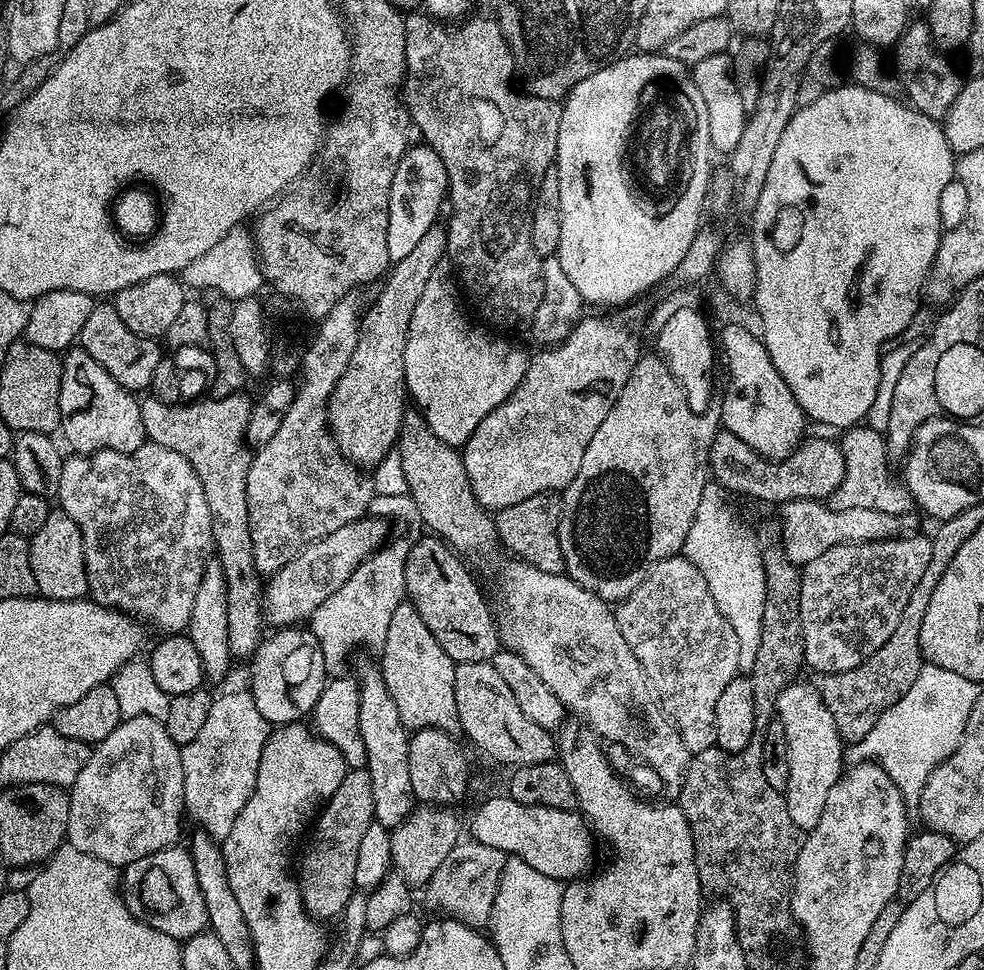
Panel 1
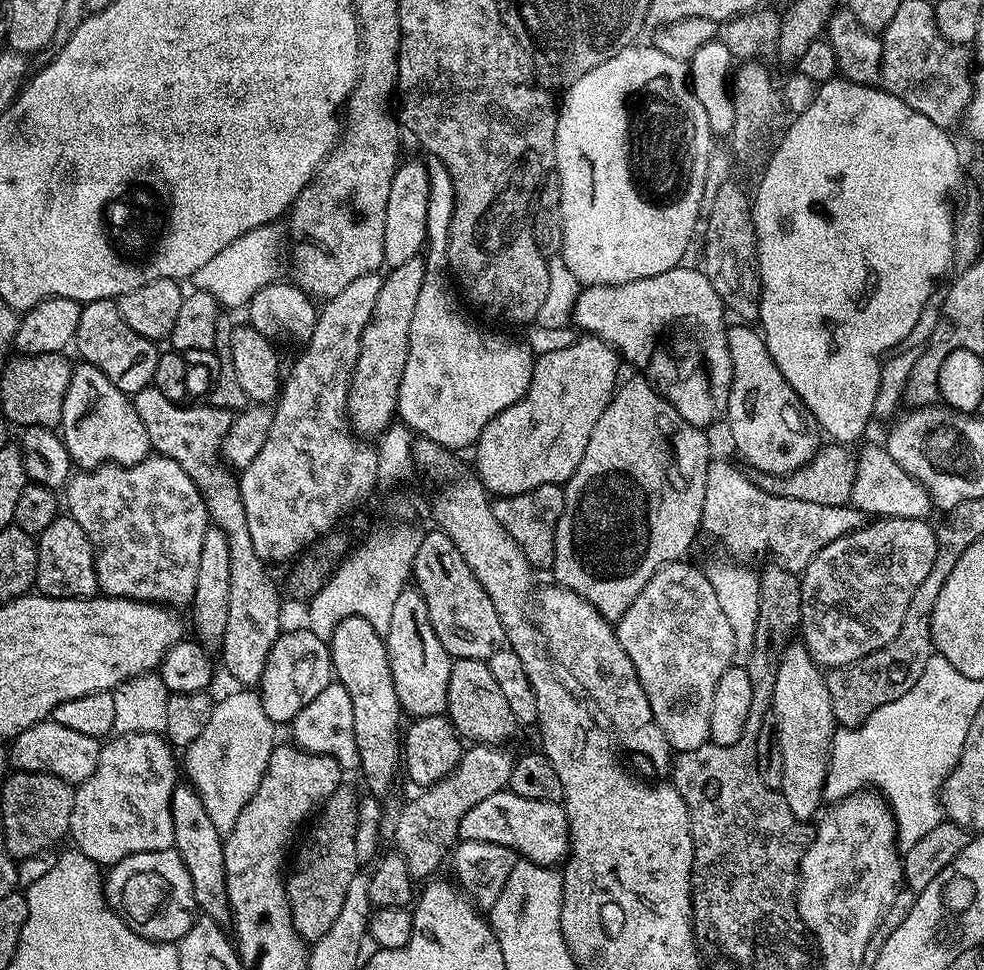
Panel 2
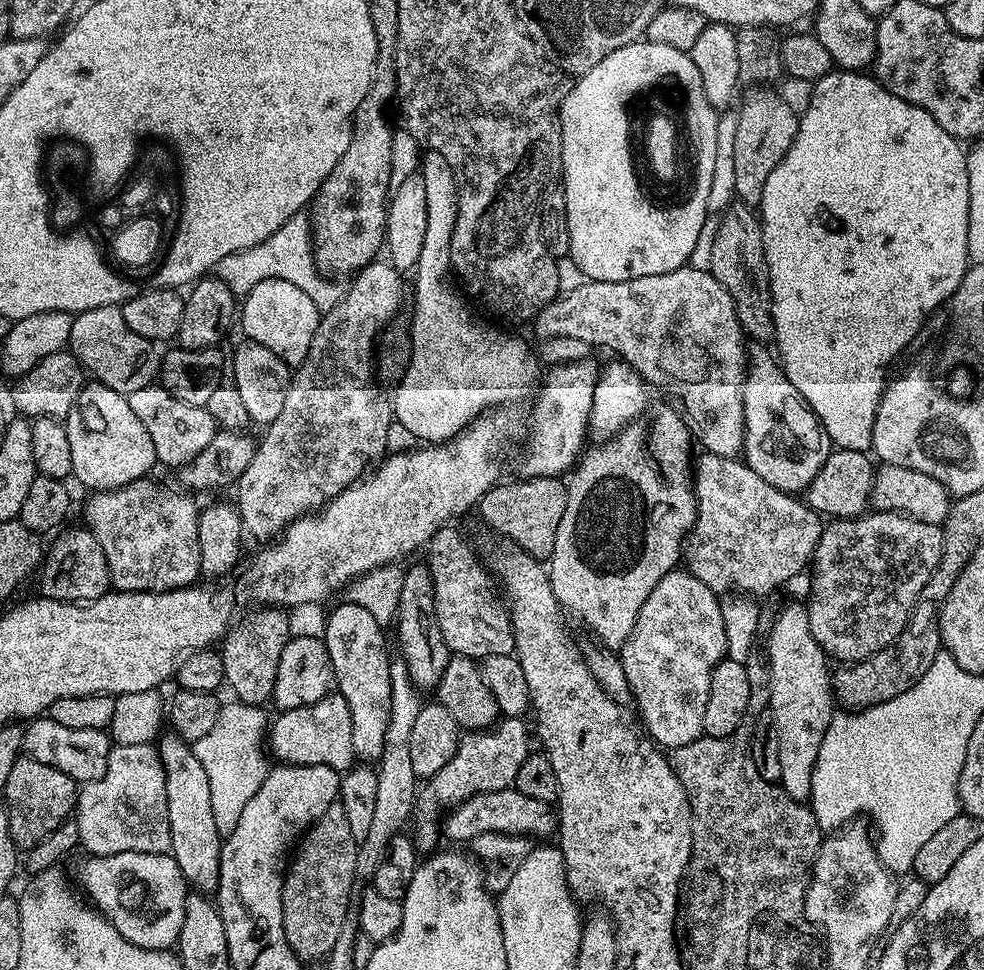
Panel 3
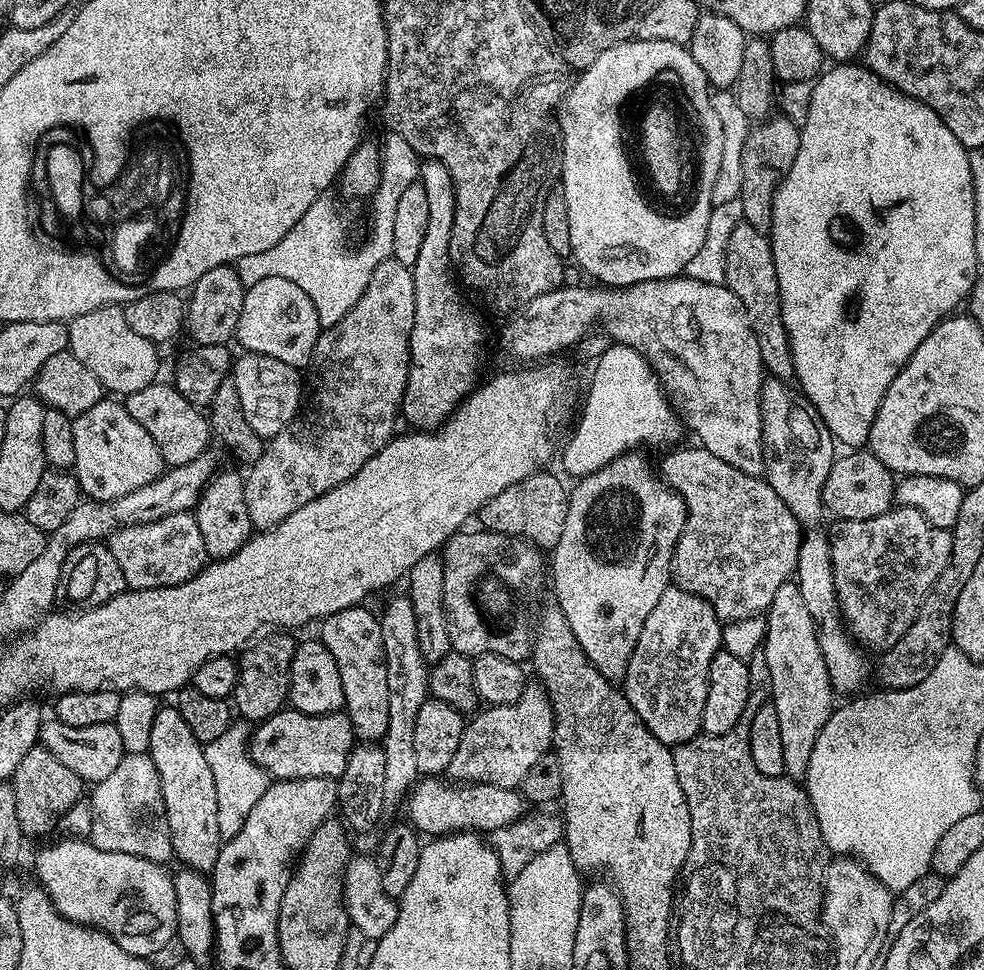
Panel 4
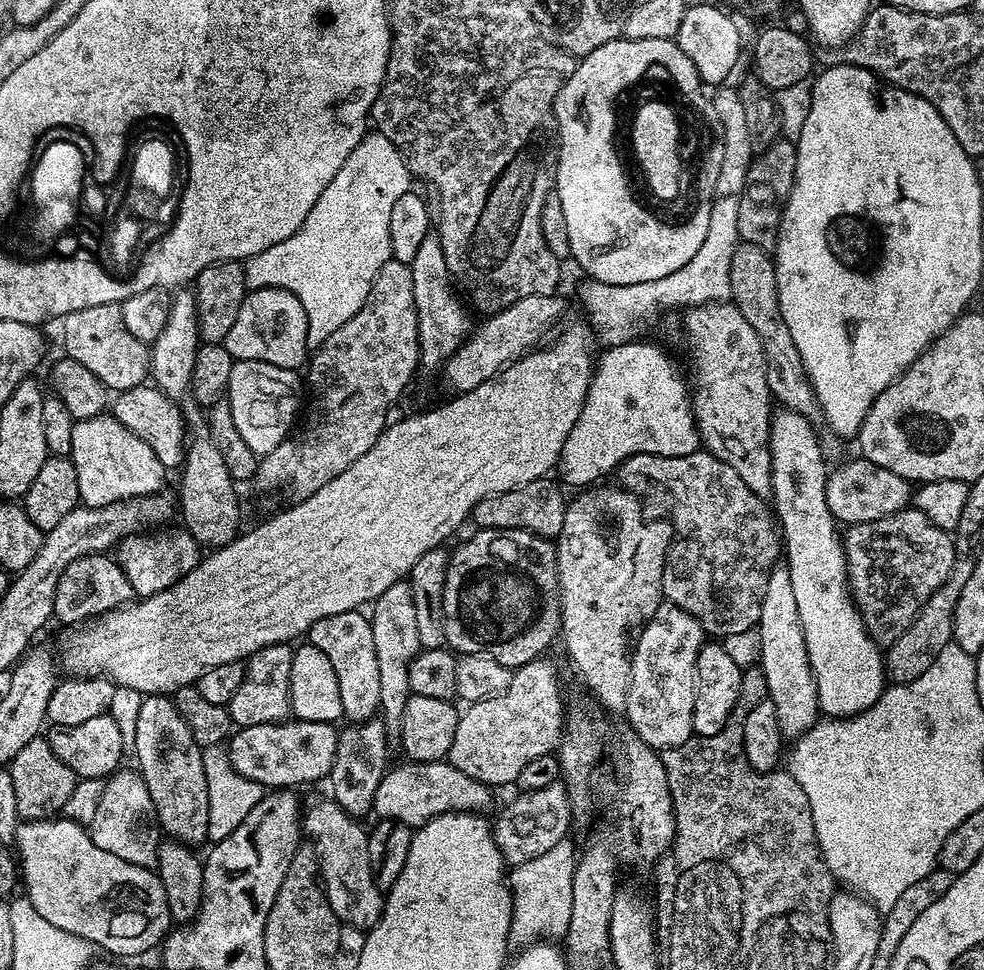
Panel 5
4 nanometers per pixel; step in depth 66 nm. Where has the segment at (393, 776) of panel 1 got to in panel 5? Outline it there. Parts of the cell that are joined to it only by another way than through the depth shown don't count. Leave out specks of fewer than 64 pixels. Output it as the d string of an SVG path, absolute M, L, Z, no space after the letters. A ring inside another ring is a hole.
M360 610L330 614L330 618L322 618L314 622L314 626L310 626L306 640L307 643L318 646L318 650L322 650L322 654L326 654L326 658L330 658L330 663L334 665L334 674L338 674L338 690L342 693L344 716L352 722L373 719L380 712L380 699L378 698L378 654L374 650L374 630L371 619Z

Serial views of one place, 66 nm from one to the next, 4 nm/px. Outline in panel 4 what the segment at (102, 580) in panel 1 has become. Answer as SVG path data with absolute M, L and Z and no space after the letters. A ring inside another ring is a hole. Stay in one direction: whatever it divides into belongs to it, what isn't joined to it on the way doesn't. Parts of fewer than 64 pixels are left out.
M192 512L170 514L149 524L135 524L120 528L107 537L110 554L114 554L122 578L129 589L165 588L189 580L206 564L206 553L202 546L202 532L198 530Z

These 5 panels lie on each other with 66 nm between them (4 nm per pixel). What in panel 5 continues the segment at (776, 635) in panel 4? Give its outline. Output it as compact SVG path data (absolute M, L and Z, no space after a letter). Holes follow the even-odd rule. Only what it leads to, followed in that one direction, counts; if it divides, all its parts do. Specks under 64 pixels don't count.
M773 574L768 577L768 585L762 598L758 631L760 634L758 667L764 671L766 686L768 687L768 699L774 702L774 710L778 710L778 726L780 727L781 737L798 737L816 725L821 710L818 706L814 674L810 670L810 662L806 654L806 638L802 634L802 626L798 618L798 605L794 603L794 590L790 587L790 578L787 574L780 574L780 576L779 574Z

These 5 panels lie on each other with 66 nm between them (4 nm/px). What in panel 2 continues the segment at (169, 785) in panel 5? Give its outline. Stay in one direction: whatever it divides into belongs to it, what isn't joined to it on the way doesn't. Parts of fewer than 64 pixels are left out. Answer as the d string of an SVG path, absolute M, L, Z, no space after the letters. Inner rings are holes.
M177 783L170 802L170 814L174 818L174 847L182 858L186 871L190 873L190 886L194 886L197 909L221 926L231 925L232 907L226 894L224 841L218 830L214 830L214 822L210 822L206 806L202 806L202 798L198 798L196 789L191 784Z

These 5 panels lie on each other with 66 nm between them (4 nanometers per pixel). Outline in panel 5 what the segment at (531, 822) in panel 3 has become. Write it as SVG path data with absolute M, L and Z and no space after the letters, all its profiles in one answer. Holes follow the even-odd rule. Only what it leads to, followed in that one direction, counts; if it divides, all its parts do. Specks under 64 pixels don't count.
M447 759L434 762L403 762L389 767L384 773L378 792L374 794L372 812L375 815L385 816L388 822L407 824L415 830L422 828L426 821L433 820L447 812L475 812L483 813L483 808L492 804L489 785L478 782L462 770L458 770Z

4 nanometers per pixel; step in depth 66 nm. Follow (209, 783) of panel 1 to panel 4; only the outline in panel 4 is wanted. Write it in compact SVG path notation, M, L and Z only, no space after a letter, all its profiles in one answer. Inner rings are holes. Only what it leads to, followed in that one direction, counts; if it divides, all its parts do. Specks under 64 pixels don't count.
M244 722L239 723L229 723L228 729L222 734L218 734L218 738L214 738L214 742L204 745L206 762L210 762L210 774L214 774L214 794L218 798L218 834L221 841L234 838L234 834L238 834L238 830L242 830L242 822L246 822L246 814L250 814L250 810L254 808L254 802L258 802L258 798L262 798L262 794L266 794L270 783L268 773L263 772L248 756L249 725Z

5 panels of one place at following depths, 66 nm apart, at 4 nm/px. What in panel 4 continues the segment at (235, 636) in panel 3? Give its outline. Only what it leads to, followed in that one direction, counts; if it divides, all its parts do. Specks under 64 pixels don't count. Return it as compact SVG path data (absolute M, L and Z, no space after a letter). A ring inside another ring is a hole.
M284 630L264 635L253 639L239 653L236 685L230 697L234 708L236 703L237 710L245 716L241 717L248 722L259 722L270 718L285 707L288 698L288 670L296 653L297 637L292 637L295 635Z

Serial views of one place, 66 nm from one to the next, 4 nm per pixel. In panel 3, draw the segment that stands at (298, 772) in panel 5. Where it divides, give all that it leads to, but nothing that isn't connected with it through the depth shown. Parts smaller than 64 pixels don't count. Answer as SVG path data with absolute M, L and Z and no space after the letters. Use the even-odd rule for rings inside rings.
M339 694L323 696L318 702L301 708L286 708L279 713L280 717L271 721L266 737L266 748L273 761L298 766L330 766L341 774L357 763L354 750L354 737L350 726L350 706L346 706L346 698Z

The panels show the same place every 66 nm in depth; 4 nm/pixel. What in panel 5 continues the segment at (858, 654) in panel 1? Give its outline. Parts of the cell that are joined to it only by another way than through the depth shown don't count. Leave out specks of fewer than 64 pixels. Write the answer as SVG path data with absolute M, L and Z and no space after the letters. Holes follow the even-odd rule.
M909 506L903 512L895 512L886 518L878 518L874 522L853 524L843 533L842 539L844 553L846 554L846 566L848 567L848 588L852 592L852 601L856 603L856 609L862 614L868 635L876 639L876 643L880 645L881 649L887 650L893 642L902 638L905 630L916 621L916 616L930 598L930 594L934 594L934 590L938 590L938 586L942 586L942 582L946 582L946 578L956 561L956 541L949 533L943 532L938 526L934 526L934 522L930 522L930 518L926 518L926 514L919 512L915 506Z

